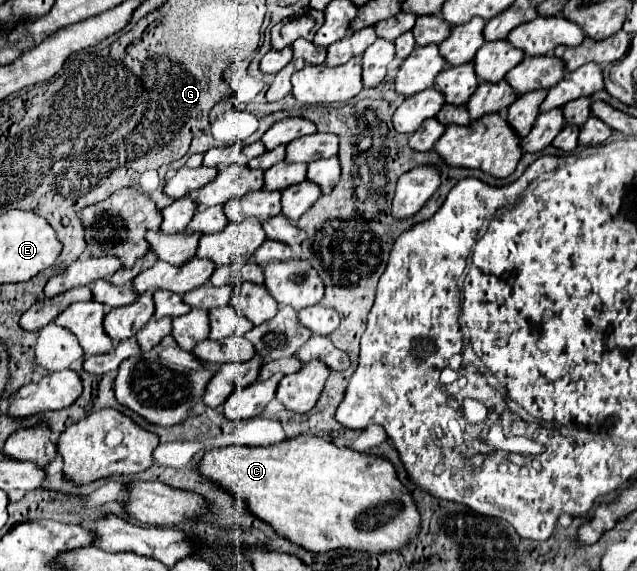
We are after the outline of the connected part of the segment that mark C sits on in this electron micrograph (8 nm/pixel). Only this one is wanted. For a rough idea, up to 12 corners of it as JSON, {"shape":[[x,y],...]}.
{"shape":[[318,436],[196,472],[312,552],[420,526],[388,460]]}

